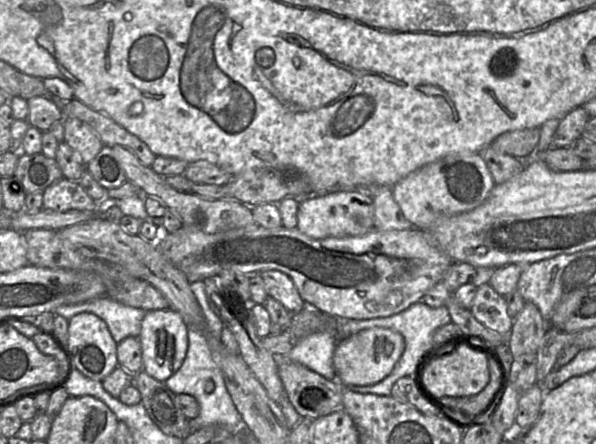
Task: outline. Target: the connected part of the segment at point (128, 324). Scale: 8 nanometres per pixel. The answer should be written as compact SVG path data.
M103 296L83 303L63 305L53 312L67 320L81 312L93 313L106 323L112 338L118 344L126 337L139 336L141 323L147 311L123 305Z

